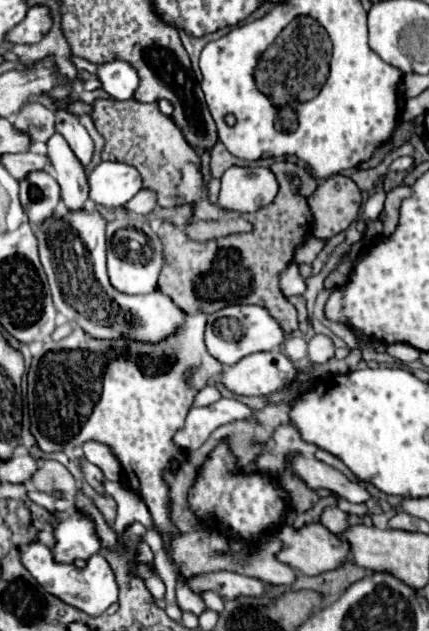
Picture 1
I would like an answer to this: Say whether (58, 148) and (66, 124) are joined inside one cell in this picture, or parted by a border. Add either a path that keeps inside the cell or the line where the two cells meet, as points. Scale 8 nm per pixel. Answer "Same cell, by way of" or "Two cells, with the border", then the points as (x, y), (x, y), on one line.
Two cells, with the border (56, 131), (67, 140), (67, 144), (75, 153), (75, 156), (84, 165)

